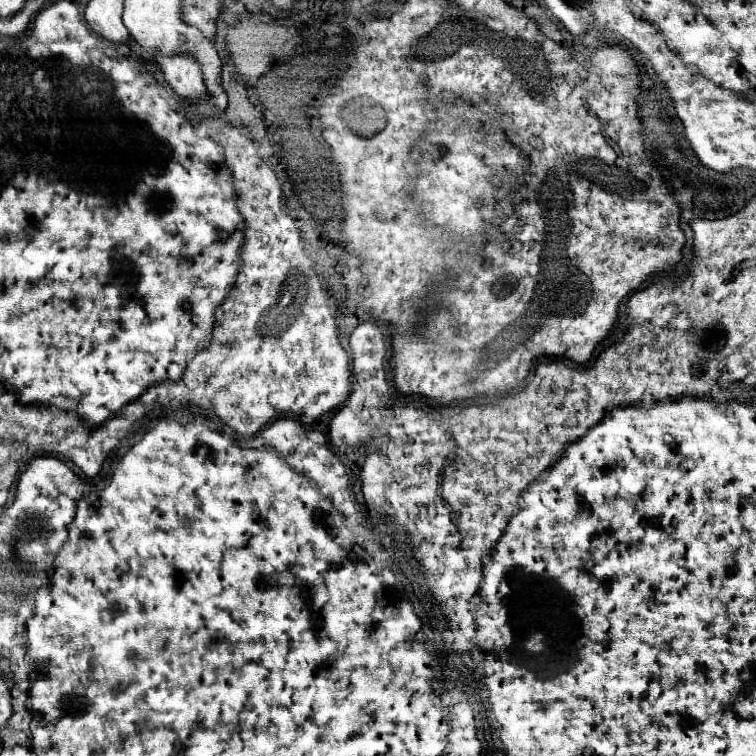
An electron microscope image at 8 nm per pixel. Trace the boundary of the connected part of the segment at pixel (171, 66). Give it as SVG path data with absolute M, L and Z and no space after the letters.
M186 54L178 56L156 56L166 82L174 88L174 92L190 102L206 100L206 88L202 82L200 66Z

